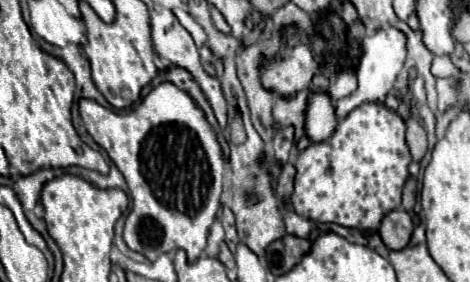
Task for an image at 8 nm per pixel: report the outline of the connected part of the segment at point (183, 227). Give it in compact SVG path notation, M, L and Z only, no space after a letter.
M164 82L142 98L142 102L128 114L118 116L114 110L100 106L96 100L80 100L80 116L88 134L108 152L110 160L126 178L132 198L132 210L124 224L124 242L128 248L144 254L148 260L156 260L166 252L184 250L188 260L194 262L204 250L208 230L216 220L224 182L220 144L194 100L174 84Z

